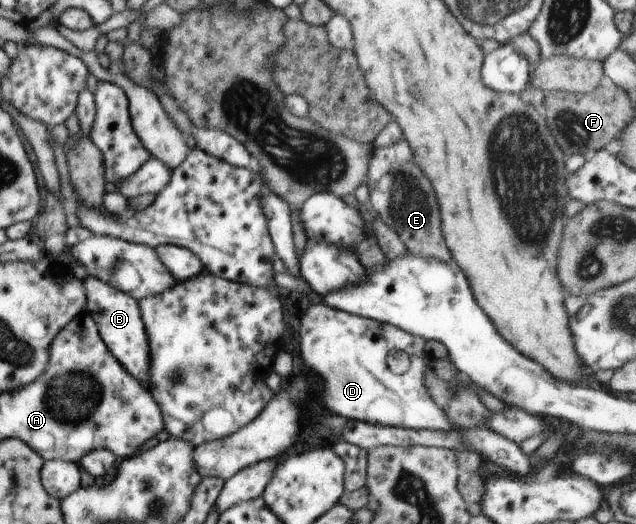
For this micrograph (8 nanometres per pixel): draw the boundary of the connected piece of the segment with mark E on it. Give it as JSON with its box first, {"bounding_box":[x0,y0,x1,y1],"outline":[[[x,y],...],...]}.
{"bounding_box":[367,140,452,262],"outline":[[[406,140],[390,147],[375,148],[369,163],[367,184],[373,214],[399,233],[407,251],[417,256],[432,256],[440,262],[452,260],[440,230],[440,208],[436,194],[428,178],[424,178],[422,170],[414,164],[414,156]]]}

